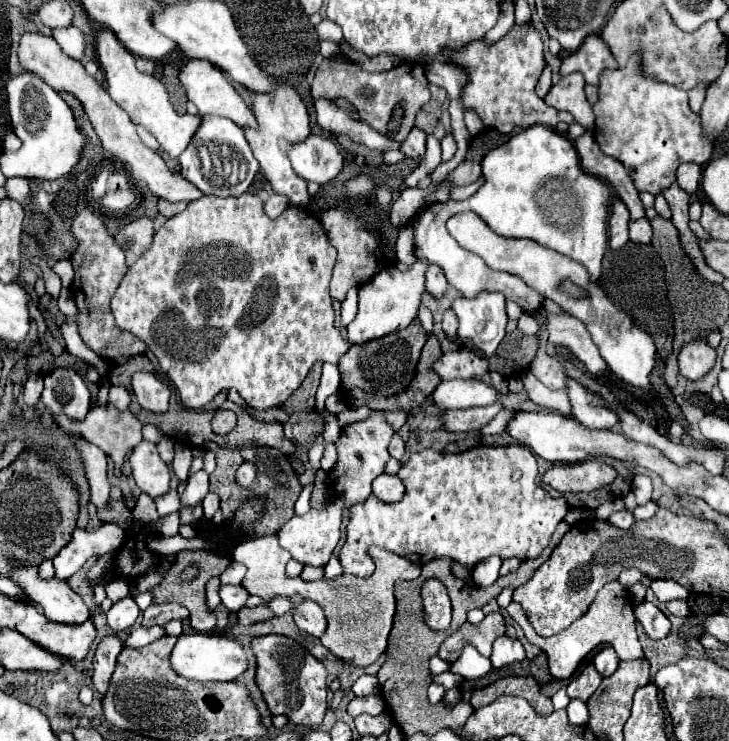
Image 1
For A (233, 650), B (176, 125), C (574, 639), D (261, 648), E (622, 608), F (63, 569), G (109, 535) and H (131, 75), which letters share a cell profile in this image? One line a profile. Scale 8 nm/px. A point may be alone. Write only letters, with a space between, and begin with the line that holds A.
A
B H
C E
D
F G

